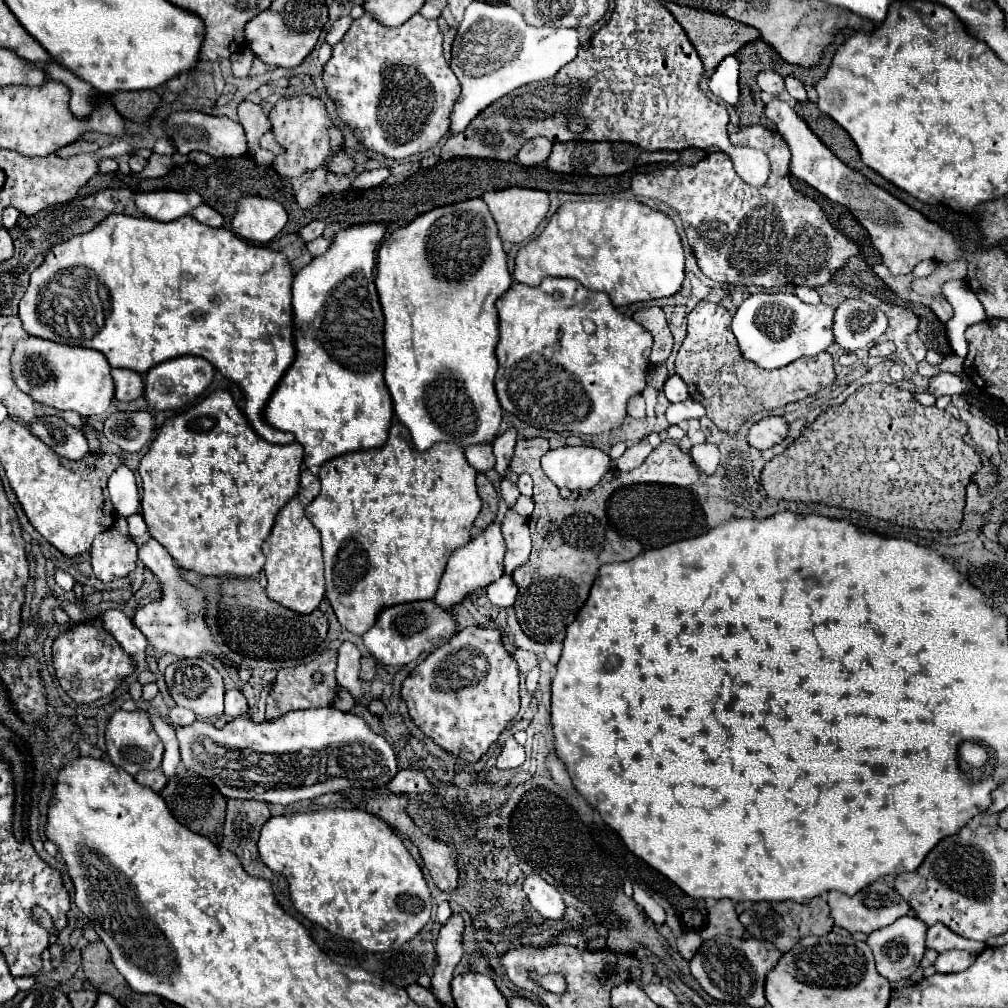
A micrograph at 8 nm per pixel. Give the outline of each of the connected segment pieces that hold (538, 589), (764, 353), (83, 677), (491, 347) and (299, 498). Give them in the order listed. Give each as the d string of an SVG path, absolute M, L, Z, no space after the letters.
M530 438L518 440L512 458L512 472L528 472L534 480L534 514L528 520L532 532L532 554L524 566L514 570L512 578L520 588L514 610L522 630L536 642L562 642L566 628L572 624L580 608L584 606L588 592L594 584L596 572L606 562L626 562L638 556L638 540L624 540L606 520L606 498L624 484L672 484L690 486L700 478L700 472L692 464L690 454L682 452L676 444L662 442L642 466L622 472L610 470L606 476L588 492L572 494L572 498L562 500L558 488L548 480L540 468L540 456L548 452L548 440Z
M752 294L736 310L732 318L732 334L740 346L740 352L752 364L774 370L782 368L802 356L816 356L824 352L832 342L832 318L834 308L826 304L804 304L794 294Z
M102 620L82 622L62 632L52 644L52 664L58 676L78 676L78 702L88 704L110 696L122 680L136 670L136 662L128 656L114 636L102 626Z
M472 198L440 208L432 208L418 218L414 218L408 226L394 230L380 246L378 250L378 264L376 264L376 290L380 296L380 304L384 310L384 352L386 352L386 366L384 366L384 380L390 390L394 412L398 420L410 430L414 446L424 452L436 442L454 442L462 448L472 444L488 444L496 438L500 422L502 422L502 406L498 402L496 390L494 390L494 376L498 370L496 360L496 344L498 344L498 312L496 312L496 300L510 288L512 276L506 266L506 252L502 248L502 240L498 238L498 226L482 198Z
M304 470L300 474L298 494L278 512L274 528L262 544L262 552L266 556L264 574L268 580L266 584L268 598L298 614L314 612L324 598L324 564L320 548L320 532L304 514L304 508L318 496L318 492L320 492L318 476L312 474L310 470Z

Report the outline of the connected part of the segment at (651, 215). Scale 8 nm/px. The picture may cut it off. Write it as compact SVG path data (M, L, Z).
M604 199L599 201L566 202L550 218L542 234L520 248L516 256L514 280L526 286L538 286L544 278L574 278L588 290L606 292L614 306L666 298L680 290L684 280L684 248L674 222L658 210L638 200Z

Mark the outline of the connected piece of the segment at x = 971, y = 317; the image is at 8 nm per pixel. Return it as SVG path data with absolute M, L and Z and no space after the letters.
M950 280L948 284L942 286L942 294L954 308L954 318L946 324L950 346L960 358L966 358L968 348L964 330L980 320L986 320L986 312L978 298L968 290L964 280Z

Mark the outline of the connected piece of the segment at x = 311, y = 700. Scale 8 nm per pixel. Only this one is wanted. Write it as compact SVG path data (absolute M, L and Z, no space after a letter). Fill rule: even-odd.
M326 650L320 654L316 660L304 664L304 666L294 666L294 668L282 668L278 670L276 684L268 696L268 706L266 706L266 718L276 718L282 716L290 710L300 710L300 708L320 708L320 706L330 706L332 696L336 692L336 678L334 678L334 668L336 668L336 650ZM314 672L322 672L322 682L314 682Z

